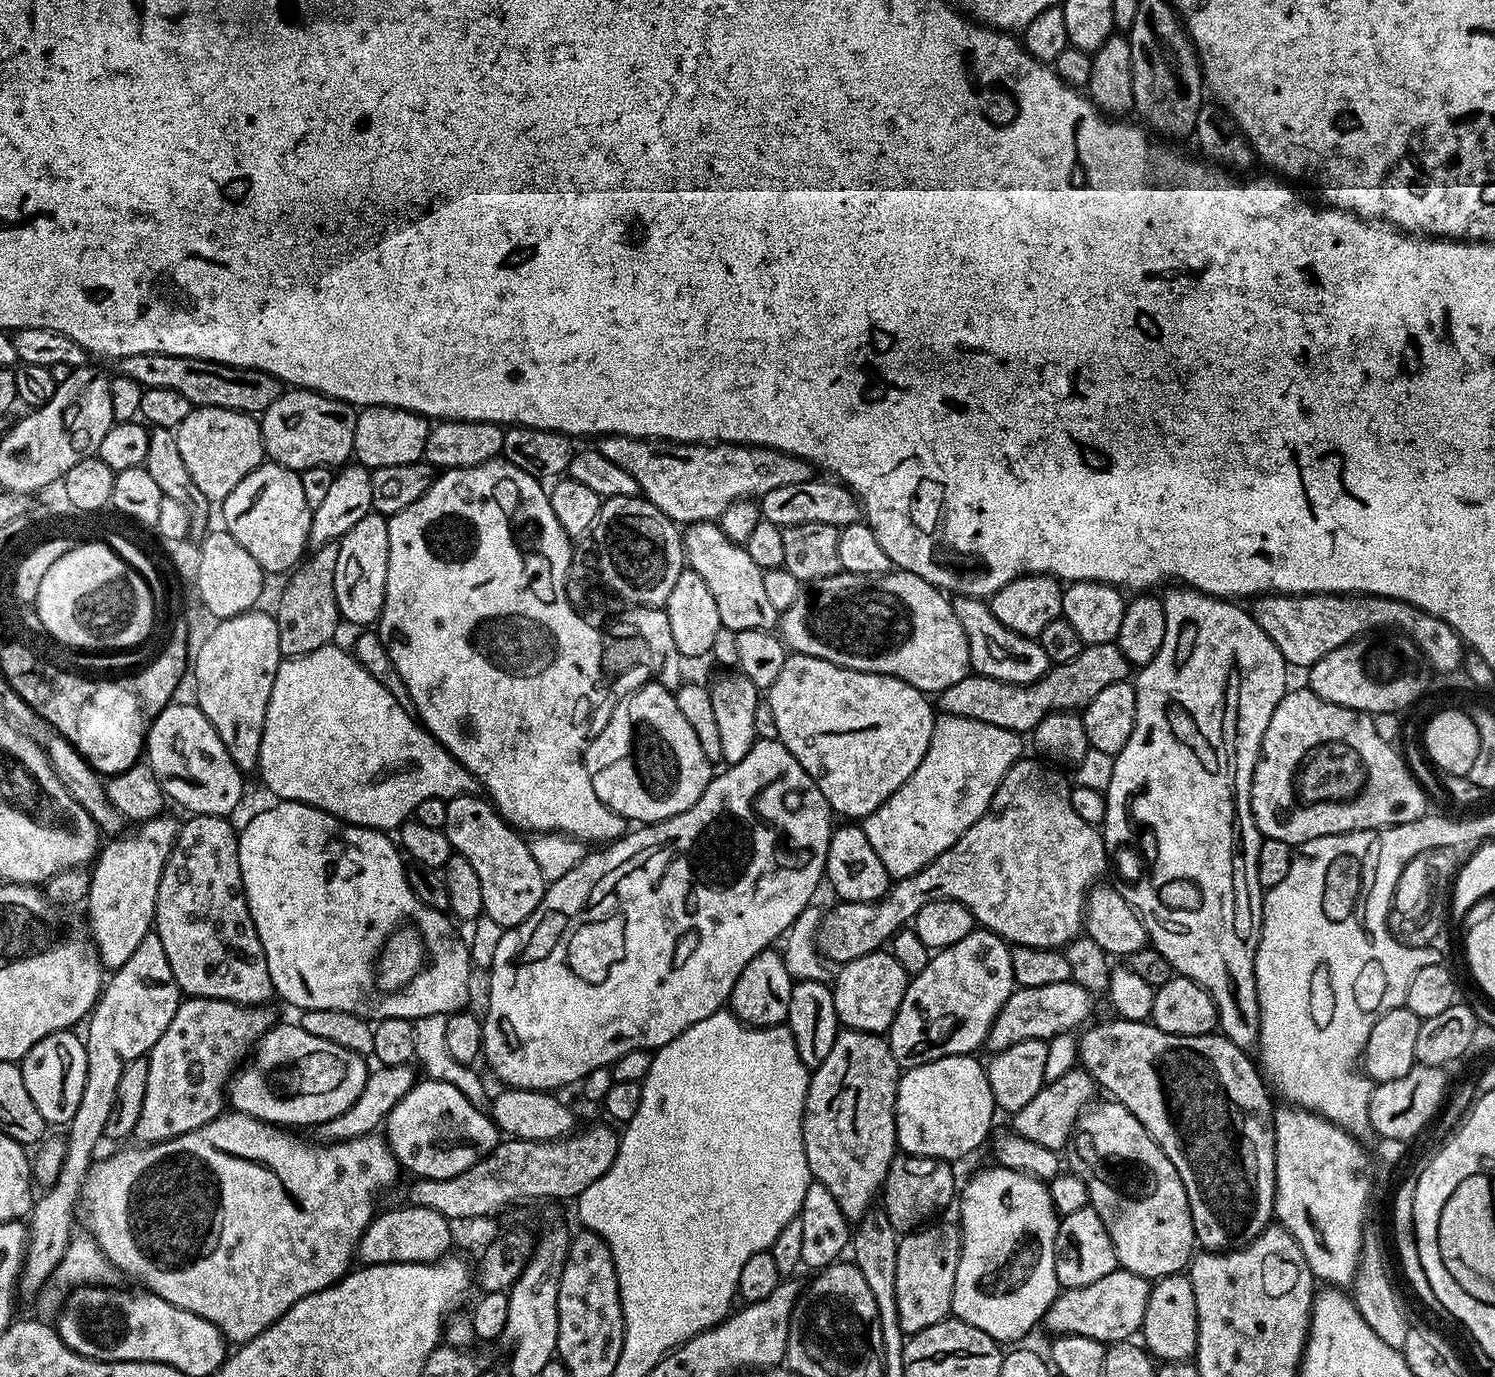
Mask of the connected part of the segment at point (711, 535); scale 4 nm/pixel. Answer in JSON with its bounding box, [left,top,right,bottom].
[682,522,778,633]

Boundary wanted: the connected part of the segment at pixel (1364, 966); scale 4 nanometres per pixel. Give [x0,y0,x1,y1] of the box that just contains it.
[1256,814,1478,1138]

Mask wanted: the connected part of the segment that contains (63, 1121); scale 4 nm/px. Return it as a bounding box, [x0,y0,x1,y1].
[19,1030,88,1126]

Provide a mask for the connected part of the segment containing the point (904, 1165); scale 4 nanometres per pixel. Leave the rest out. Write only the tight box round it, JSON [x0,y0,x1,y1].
[882,1154,958,1234]

